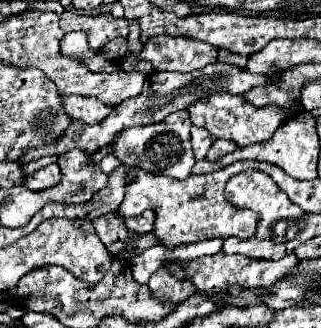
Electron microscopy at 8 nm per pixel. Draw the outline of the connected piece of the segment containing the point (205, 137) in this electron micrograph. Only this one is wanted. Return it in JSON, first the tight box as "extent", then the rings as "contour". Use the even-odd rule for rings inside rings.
{"extent":[190,127,214,159],"contour":[[[192,127],[190,133],[192,133],[192,153],[194,153],[194,157],[204,159],[210,145],[214,143],[214,137],[202,127]]]}

